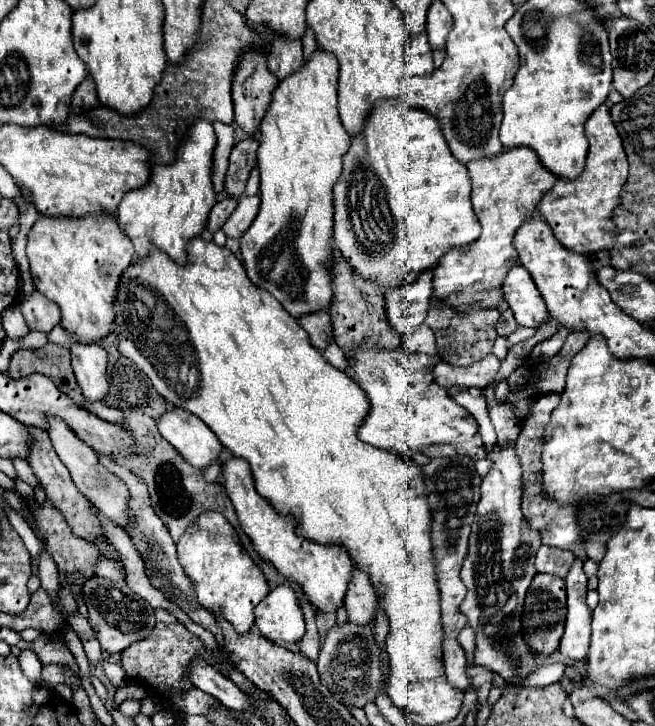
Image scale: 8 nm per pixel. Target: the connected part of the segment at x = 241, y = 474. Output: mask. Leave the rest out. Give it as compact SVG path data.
M232 458L232 460L224 462L222 476L224 476L226 494L230 496L234 508L236 508L240 526L250 536L260 558L274 564L280 570L280 574L284 574L288 580L298 582L302 586L306 598L318 610L326 610L326 612L338 610L344 602L350 572L354 568L354 562L352 562L350 554L346 552L346 548L342 548L340 544L318 544L314 540L298 536L298 532L296 532L298 520L290 514L280 514L268 500L264 500L256 492L250 464L246 460Z

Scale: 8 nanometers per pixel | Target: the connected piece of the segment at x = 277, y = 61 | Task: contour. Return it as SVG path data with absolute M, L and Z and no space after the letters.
M282 34L274 36L268 64L270 70L278 76L278 80L286 78L290 72L296 72L302 66L302 40L294 40Z

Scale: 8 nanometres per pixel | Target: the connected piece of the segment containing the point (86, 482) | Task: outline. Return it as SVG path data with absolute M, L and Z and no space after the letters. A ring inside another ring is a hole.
M58 418L50 420L48 424L48 434L50 434L50 440L52 440L52 446L54 450L58 452L60 460L66 464L66 468L70 470L70 476L76 484L76 488L90 500L94 502L108 518L112 518L120 528L126 528L128 524L128 490L126 486L112 474L108 472L104 466L100 466L98 462L98 454L92 452L92 448L88 444L82 444L82 440L78 440L78 436L74 436L74 432L70 432L70 426Z

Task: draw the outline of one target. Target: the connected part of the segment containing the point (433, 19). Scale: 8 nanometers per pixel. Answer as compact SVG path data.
M440 2L440 8L428 12L428 20L426 20L426 34L434 50L442 50L446 46L446 36L450 28L452 28L452 16L448 8Z

